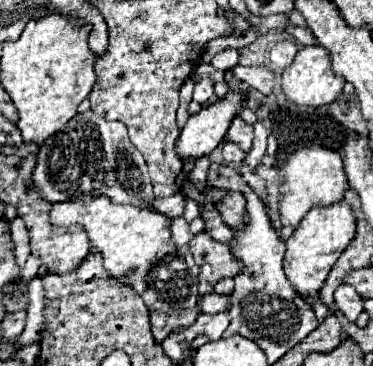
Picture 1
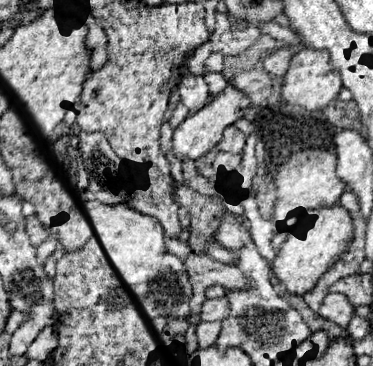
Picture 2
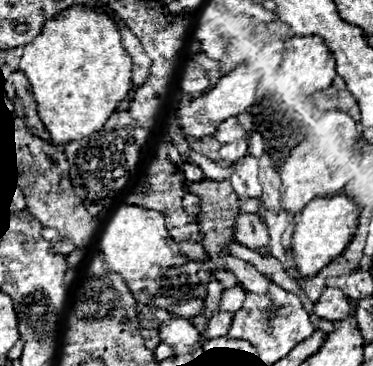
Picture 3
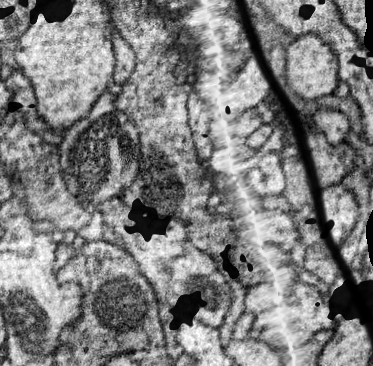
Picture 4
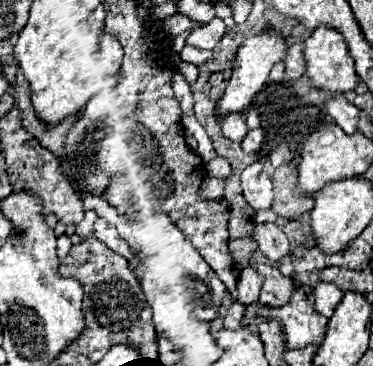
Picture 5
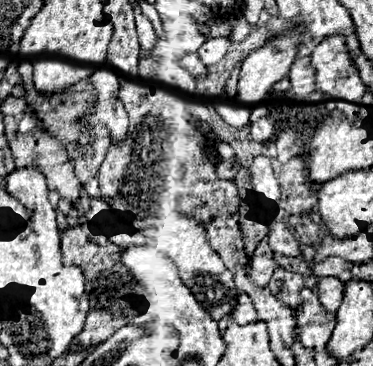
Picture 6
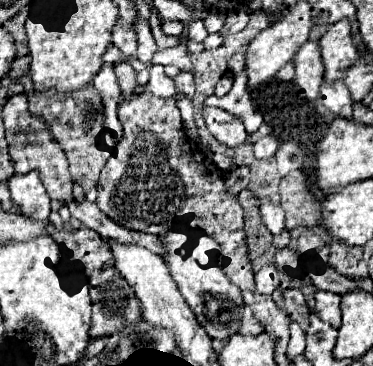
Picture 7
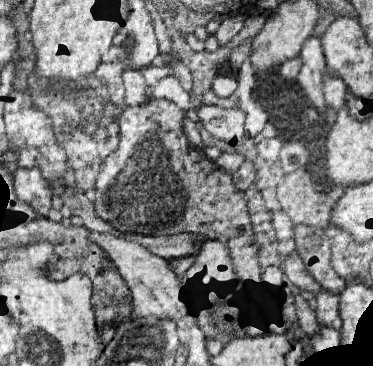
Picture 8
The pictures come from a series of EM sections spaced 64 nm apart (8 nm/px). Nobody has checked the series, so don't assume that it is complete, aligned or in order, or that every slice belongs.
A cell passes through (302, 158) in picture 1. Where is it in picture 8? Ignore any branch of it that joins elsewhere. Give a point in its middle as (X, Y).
(356, 151)

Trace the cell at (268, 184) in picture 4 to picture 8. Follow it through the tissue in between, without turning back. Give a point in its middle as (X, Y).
(283, 227)

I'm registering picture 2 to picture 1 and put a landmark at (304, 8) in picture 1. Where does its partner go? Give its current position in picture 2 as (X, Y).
(299, 12)

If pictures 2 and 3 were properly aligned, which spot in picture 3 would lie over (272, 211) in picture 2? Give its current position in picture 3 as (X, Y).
(276, 200)

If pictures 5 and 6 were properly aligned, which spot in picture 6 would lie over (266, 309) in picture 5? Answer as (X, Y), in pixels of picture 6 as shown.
(270, 301)

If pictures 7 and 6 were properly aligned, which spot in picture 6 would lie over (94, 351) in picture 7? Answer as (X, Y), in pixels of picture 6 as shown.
(95, 348)

